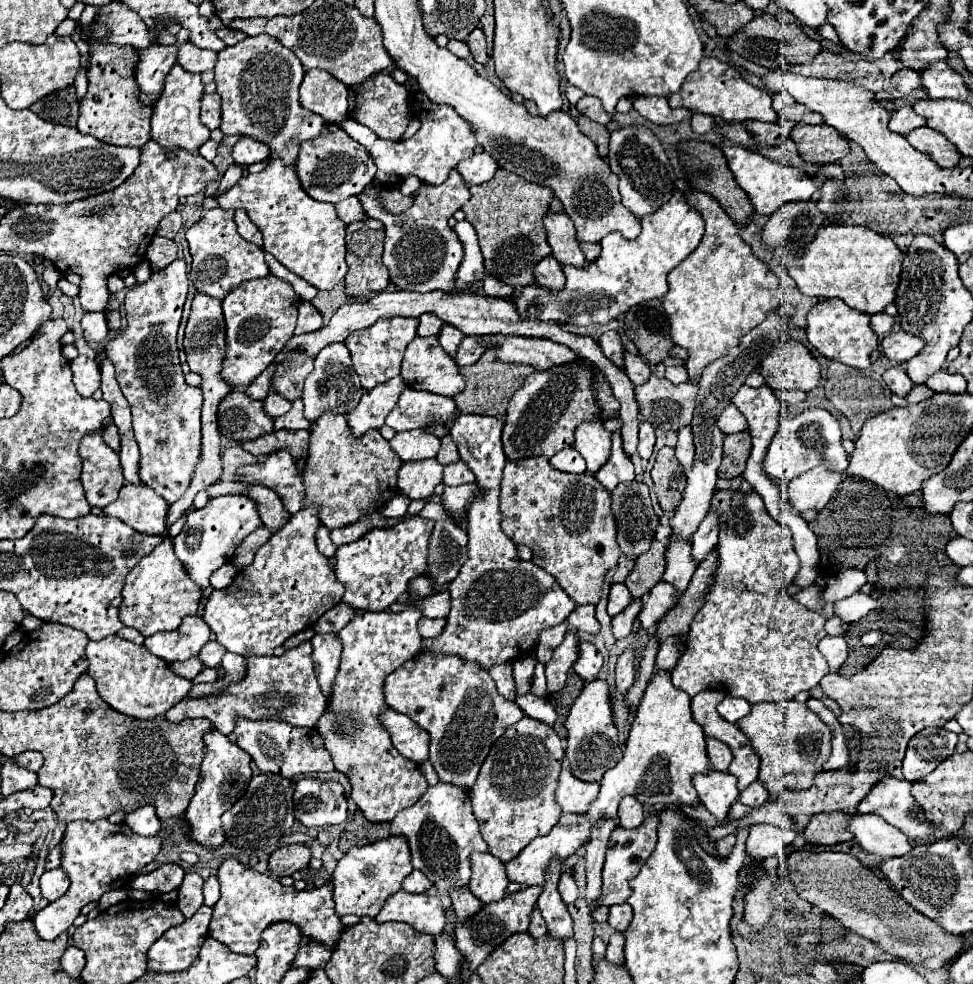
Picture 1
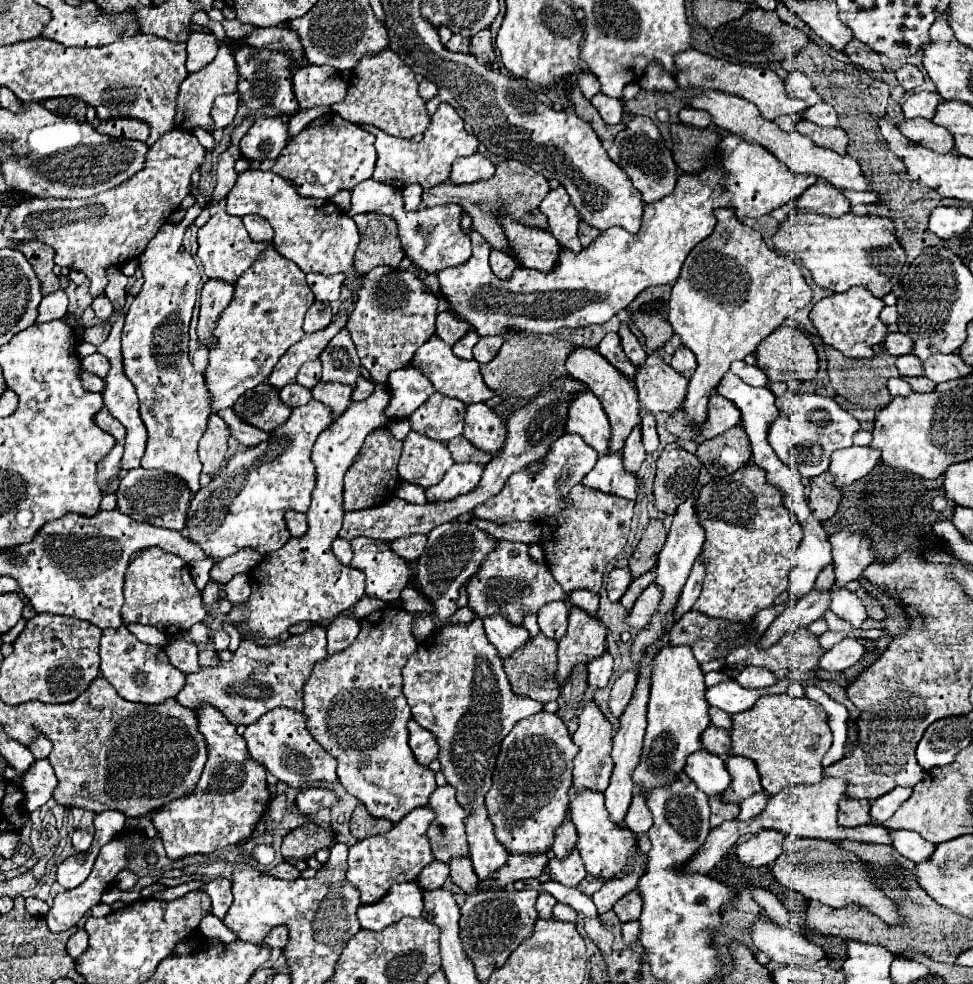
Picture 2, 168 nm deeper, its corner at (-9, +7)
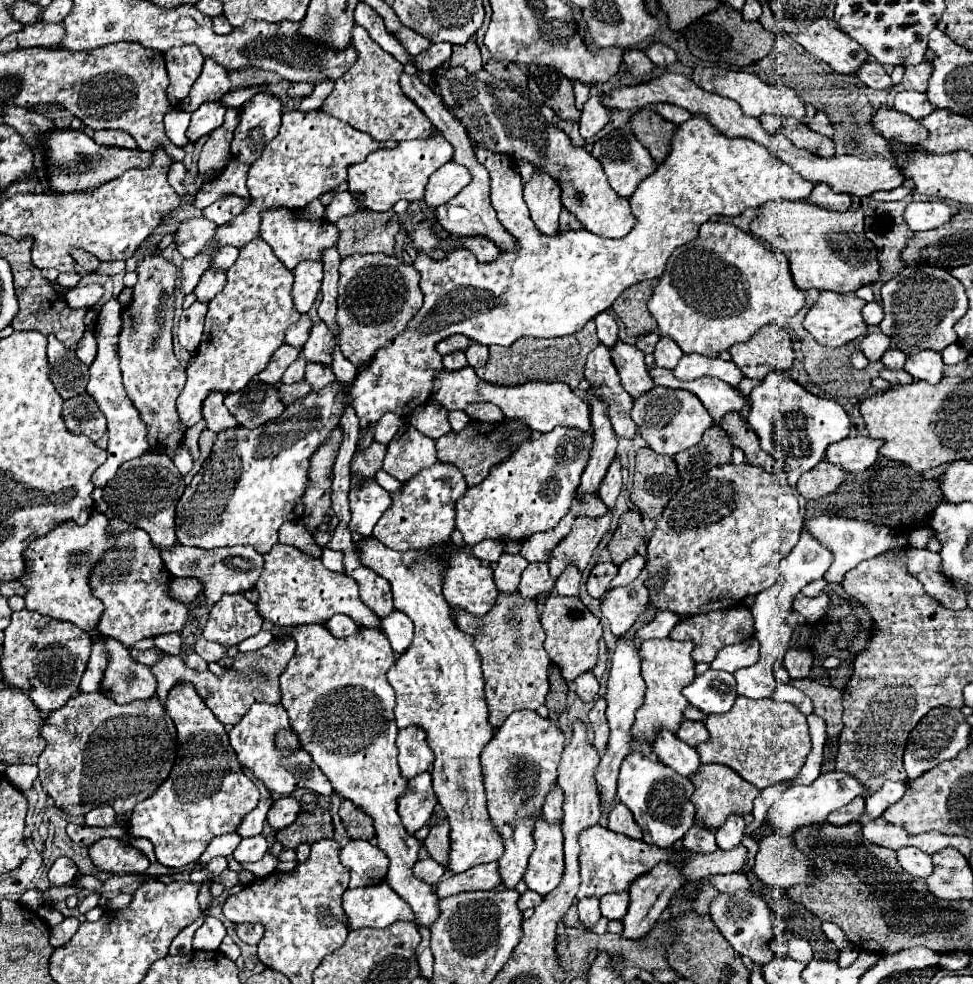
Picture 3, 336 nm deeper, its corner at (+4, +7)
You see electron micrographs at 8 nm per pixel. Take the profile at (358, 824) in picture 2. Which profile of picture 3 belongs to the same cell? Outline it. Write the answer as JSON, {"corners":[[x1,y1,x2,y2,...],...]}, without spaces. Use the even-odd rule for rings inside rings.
{"corners":[[351,801,341,803,339,817,341,817,341,823,351,839,371,841,375,837,375,829,373,829,371,819,367,815,363,815,363,811,359,811,359,807,355,807]]}

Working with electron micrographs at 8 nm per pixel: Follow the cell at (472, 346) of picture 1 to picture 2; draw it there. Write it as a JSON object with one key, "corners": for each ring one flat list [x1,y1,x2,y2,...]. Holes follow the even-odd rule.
{"corners":[[480,337,480,341,474,347,474,359,478,363,492,361,498,355,502,343,504,343,504,337]]}

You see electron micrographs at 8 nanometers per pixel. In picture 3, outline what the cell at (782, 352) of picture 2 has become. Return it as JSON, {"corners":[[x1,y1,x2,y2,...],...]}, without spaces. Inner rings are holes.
{"corners":[[765,325,753,335,751,341,739,343,729,349,731,361,749,379,763,381,769,371,785,371,793,365,791,335,777,325]]}

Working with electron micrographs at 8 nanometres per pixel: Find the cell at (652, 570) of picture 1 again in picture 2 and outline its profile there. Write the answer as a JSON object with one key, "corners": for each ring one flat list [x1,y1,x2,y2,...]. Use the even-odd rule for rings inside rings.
{"corners":[[650,519,632,557,630,557,630,563,628,563,632,577,642,575,644,571,650,571,656,565,656,559,664,545,664,539,666,539,666,531,664,531,662,521]]}

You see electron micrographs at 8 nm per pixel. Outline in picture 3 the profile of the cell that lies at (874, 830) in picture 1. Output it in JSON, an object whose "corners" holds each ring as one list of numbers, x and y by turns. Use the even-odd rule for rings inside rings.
{"corners":[[915,847,897,849,897,861,907,873,917,875,917,877,927,877,933,871,931,857,927,853,923,853,923,851,915,849]]}

